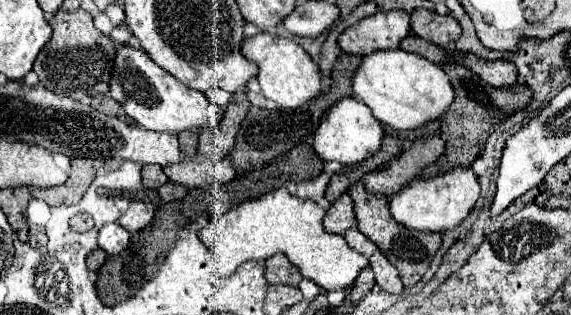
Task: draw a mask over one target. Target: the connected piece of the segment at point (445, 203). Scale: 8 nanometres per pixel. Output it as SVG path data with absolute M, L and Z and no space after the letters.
M455 168L443 176L431 180L415 180L409 188L403 188L397 196L391 196L389 210L395 222L419 230L419 232L447 232L457 228L473 210L479 198L479 182L471 168Z

